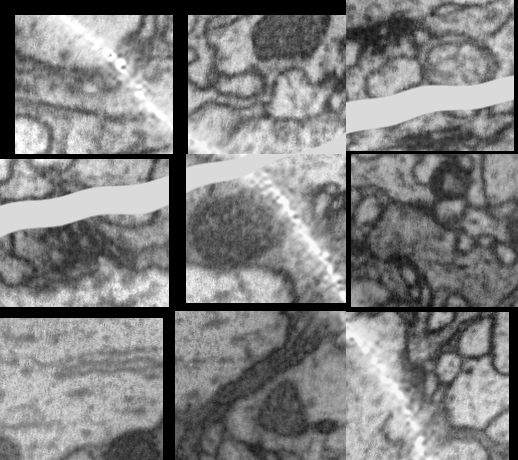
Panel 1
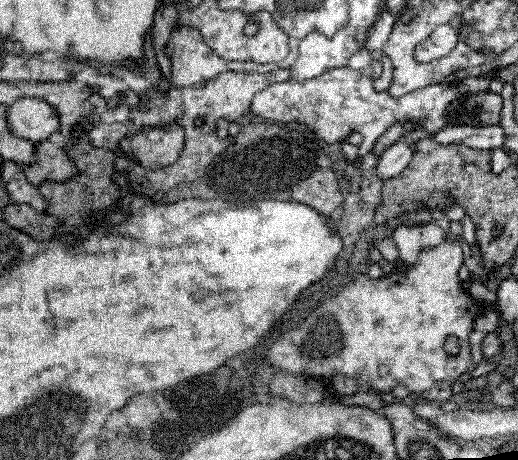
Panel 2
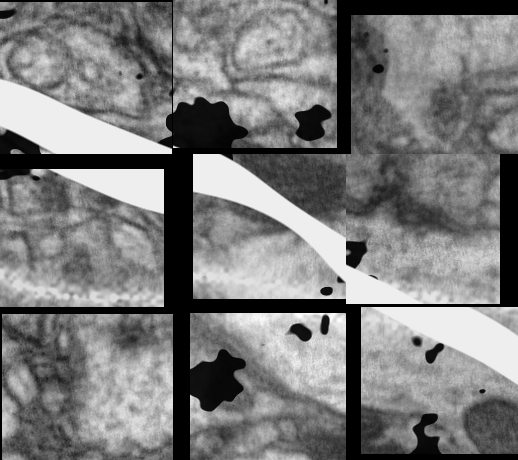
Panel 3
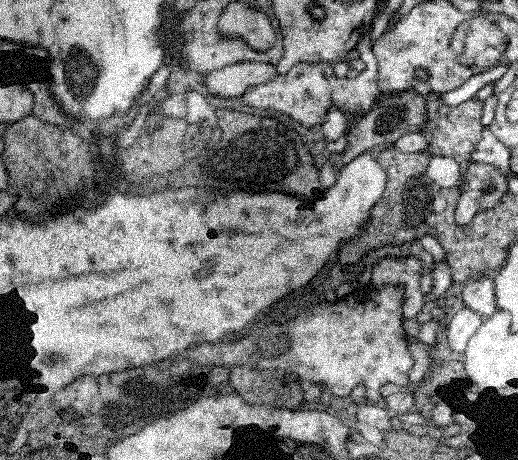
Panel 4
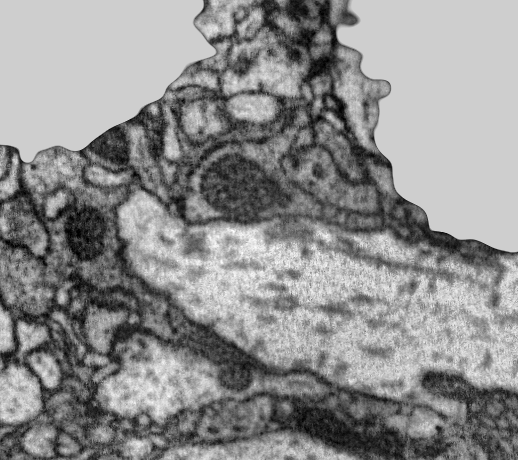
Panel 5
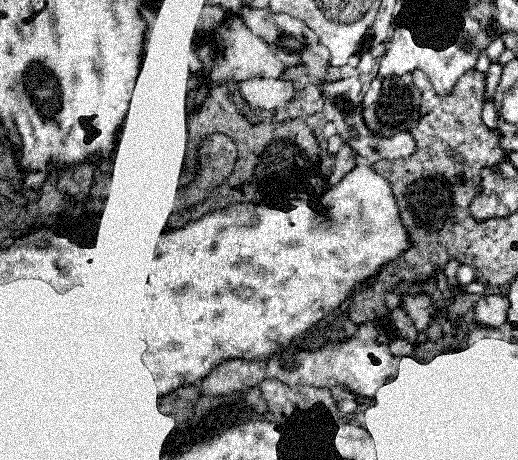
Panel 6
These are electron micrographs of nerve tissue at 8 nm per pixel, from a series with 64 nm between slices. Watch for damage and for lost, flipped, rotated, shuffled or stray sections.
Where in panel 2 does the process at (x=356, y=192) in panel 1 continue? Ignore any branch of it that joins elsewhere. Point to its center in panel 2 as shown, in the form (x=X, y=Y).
(x=390, y=139)

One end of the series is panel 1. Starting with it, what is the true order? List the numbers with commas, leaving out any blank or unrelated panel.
1, 2, 3, 4, 5, 6

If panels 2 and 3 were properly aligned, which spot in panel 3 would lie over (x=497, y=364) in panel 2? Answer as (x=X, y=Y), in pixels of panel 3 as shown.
(x=36, y=440)

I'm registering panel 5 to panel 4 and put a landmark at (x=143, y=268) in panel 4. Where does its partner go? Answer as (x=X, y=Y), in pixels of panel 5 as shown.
(x=361, y=299)

